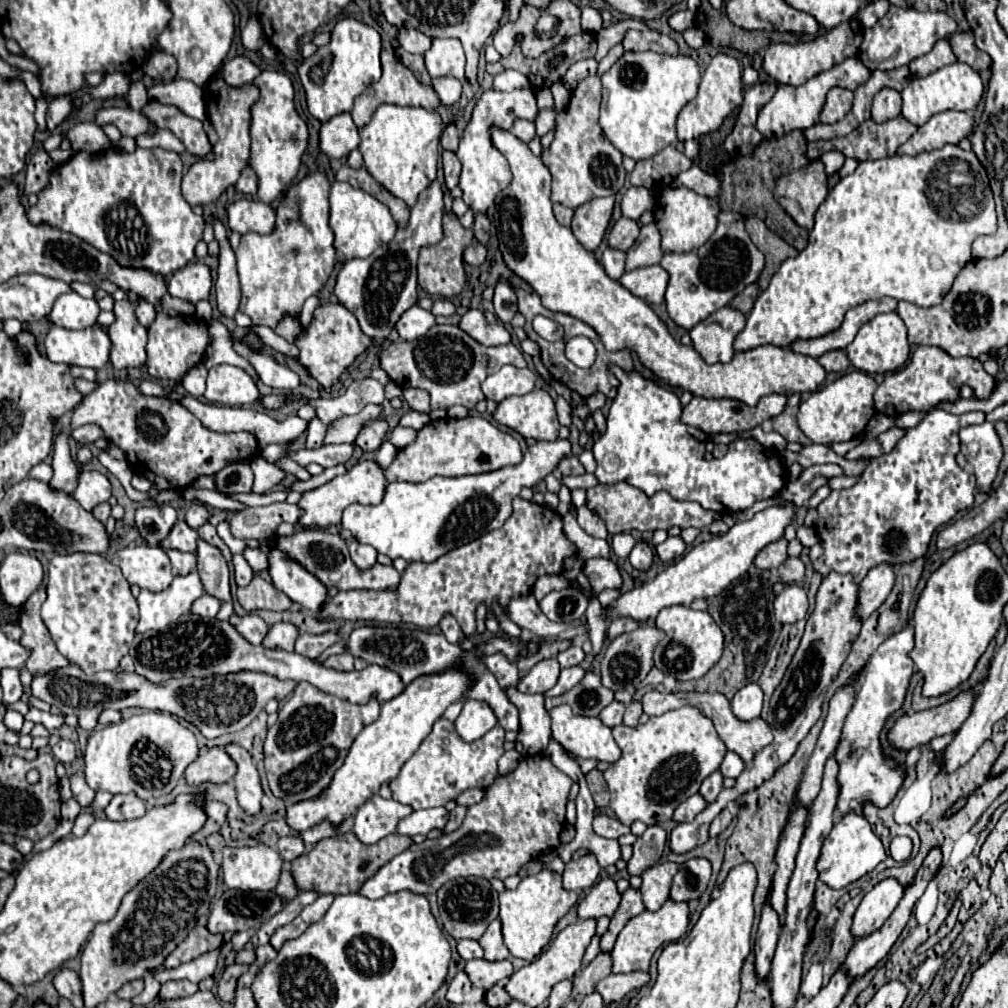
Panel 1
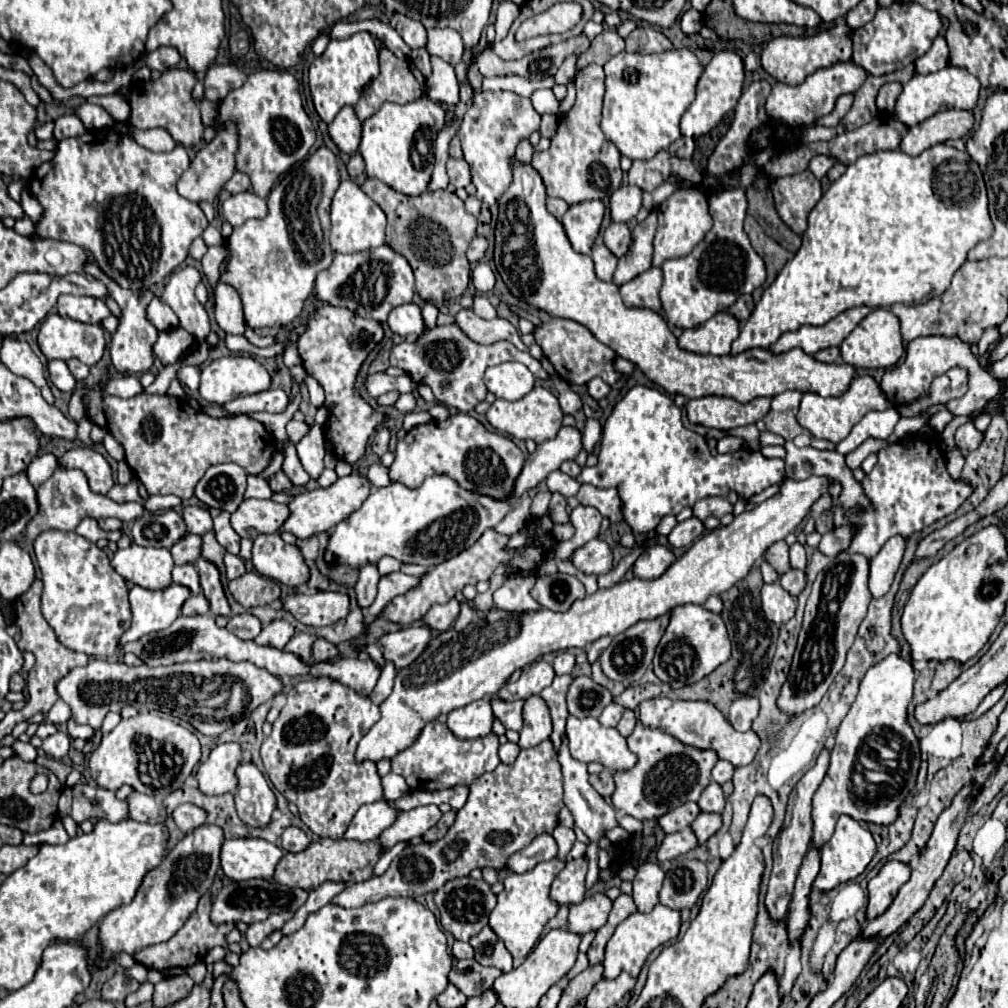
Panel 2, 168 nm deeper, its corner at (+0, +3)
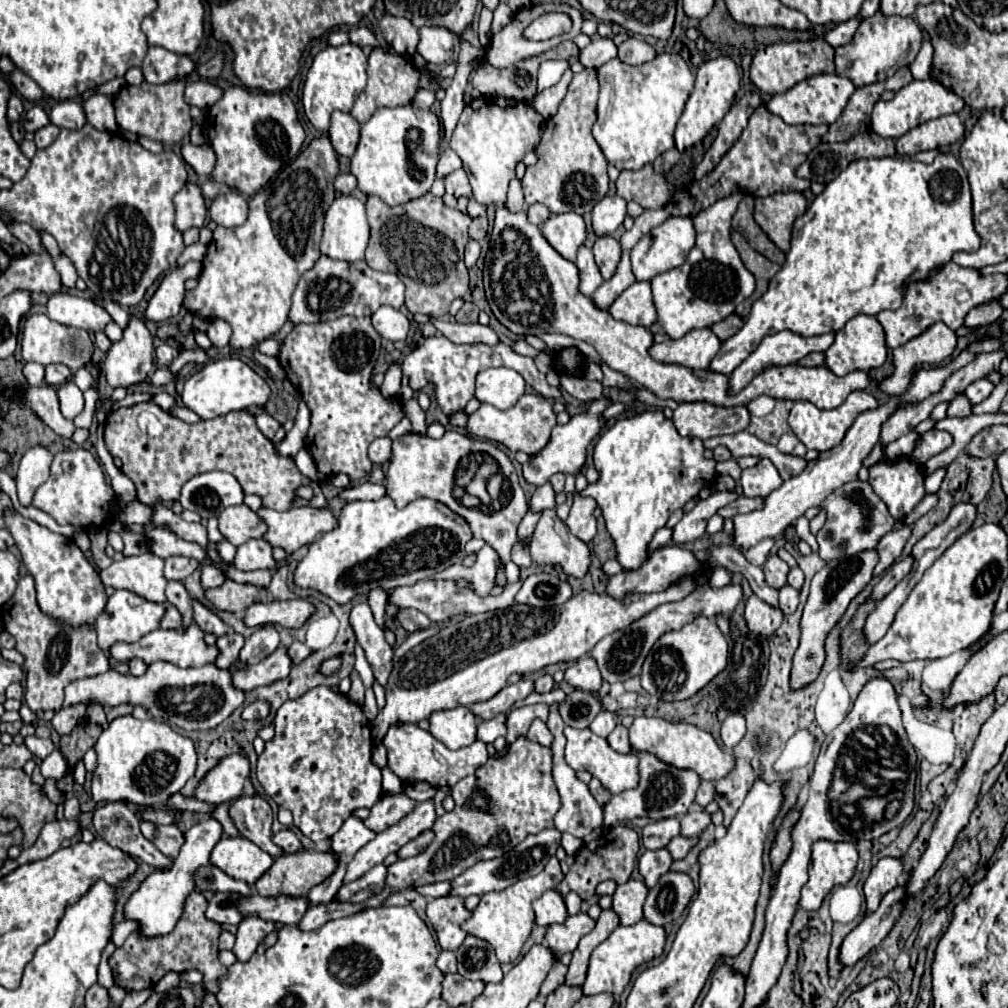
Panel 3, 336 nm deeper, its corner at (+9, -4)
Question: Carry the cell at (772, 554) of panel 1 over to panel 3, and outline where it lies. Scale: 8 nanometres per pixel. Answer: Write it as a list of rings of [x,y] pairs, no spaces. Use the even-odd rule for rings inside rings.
[[[771,555],[765,565],[763,565],[763,571],[765,571],[765,581],[767,585],[775,587],[775,589],[781,589],[785,583],[787,583],[787,573],[789,573],[789,565],[779,559],[777,555]]]

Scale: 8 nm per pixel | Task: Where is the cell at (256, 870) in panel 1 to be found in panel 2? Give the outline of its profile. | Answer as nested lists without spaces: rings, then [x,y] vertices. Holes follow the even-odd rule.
[[[230,838],[224,840],[220,862],[224,874],[232,880],[270,880],[282,856],[282,848],[262,838]]]

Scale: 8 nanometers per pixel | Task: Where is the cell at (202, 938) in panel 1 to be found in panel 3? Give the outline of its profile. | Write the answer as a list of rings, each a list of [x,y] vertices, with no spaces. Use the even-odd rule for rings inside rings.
[[[195,889],[185,903],[185,911],[181,915],[181,919],[177,921],[175,929],[169,935],[163,937],[153,937],[153,939],[143,939],[137,933],[131,933],[127,937],[127,941],[123,943],[121,949],[117,949],[115,953],[145,953],[145,965],[137,963],[139,973],[131,979],[133,981],[133,989],[151,989],[165,973],[175,971],[175,973],[183,973],[189,969],[197,969],[203,973],[203,987],[211,993],[219,991],[219,979],[227,975],[227,967],[219,963],[217,959],[217,941],[221,935],[221,925],[213,923],[205,917],[205,907],[207,907],[207,899]]]

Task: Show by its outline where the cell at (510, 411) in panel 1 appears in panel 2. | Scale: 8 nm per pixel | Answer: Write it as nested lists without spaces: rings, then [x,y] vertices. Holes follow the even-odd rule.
[[[536,386],[530,394],[526,394],[524,398],[520,398],[516,402],[508,402],[508,400],[498,398],[486,412],[486,420],[498,432],[508,434],[512,438],[520,438],[520,440],[532,438],[536,444],[554,438],[558,434],[558,430],[562,428],[562,418],[564,418],[564,414],[562,414],[562,408],[558,404],[558,398],[542,386]]]

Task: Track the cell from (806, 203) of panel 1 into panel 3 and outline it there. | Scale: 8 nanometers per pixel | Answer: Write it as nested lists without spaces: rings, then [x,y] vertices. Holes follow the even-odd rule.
[[[799,191],[773,193],[755,199],[755,221],[769,239],[783,251],[789,251],[793,221],[807,209],[807,199]]]

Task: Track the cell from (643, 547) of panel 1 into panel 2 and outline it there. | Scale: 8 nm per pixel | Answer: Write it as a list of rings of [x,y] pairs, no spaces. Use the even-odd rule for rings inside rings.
[[[654,544],[650,546],[636,562],[634,562],[634,576],[642,578],[642,580],[656,580],[660,578],[668,566],[676,560],[676,554],[662,546],[662,544]]]

